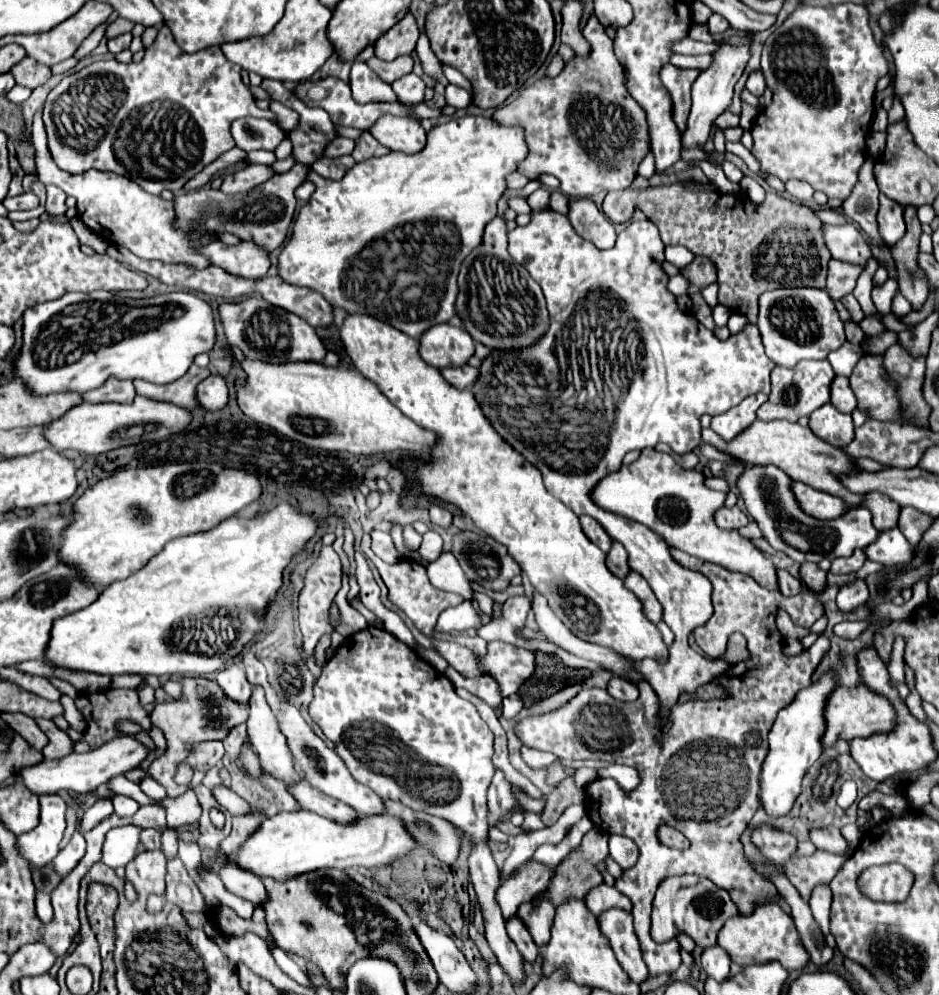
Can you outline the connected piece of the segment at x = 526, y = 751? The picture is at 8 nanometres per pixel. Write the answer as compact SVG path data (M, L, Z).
M527 746L521 748L521 756L523 756L523 760L525 760L531 768L545 768L545 766L549 766L551 762L555 762L555 754L539 752L539 750L533 750L533 748L527 748Z

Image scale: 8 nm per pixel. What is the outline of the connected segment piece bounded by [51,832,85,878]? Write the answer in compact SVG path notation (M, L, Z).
M75 832L73 838L69 840L69 844L53 858L53 862L51 862L53 872L63 878L63 874L71 872L79 864L83 854L85 854L85 838L81 832Z

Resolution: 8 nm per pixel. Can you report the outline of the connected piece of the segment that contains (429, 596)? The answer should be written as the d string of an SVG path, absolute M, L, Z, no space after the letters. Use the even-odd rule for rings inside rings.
M369 534L363 536L361 540L361 550L365 552L365 556L377 566L385 586L389 588L389 600L399 608L403 610L411 620L413 624L423 632L423 634L431 634L433 632L433 626L437 622L437 616L449 608L449 606L456 606L463 601L463 599L456 594L449 594L449 592L443 592L443 590L437 590L435 586L427 586L429 578L427 578L427 572L421 564L417 562L409 562L409 560L403 560L399 562L397 566L391 566L387 562L383 562L381 558L377 558L377 554L371 550L371 542L369 542Z

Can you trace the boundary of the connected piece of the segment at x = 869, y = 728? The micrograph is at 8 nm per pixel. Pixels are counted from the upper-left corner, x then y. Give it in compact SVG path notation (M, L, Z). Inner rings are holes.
M857 686L857 688L835 688L831 698L827 698L827 706L825 706L825 722L827 722L827 730L823 732L823 748L833 746L839 738L841 740L851 740L857 736L871 736L875 732L889 732L895 726L895 710L893 706L887 702L887 698L871 692L865 686Z

